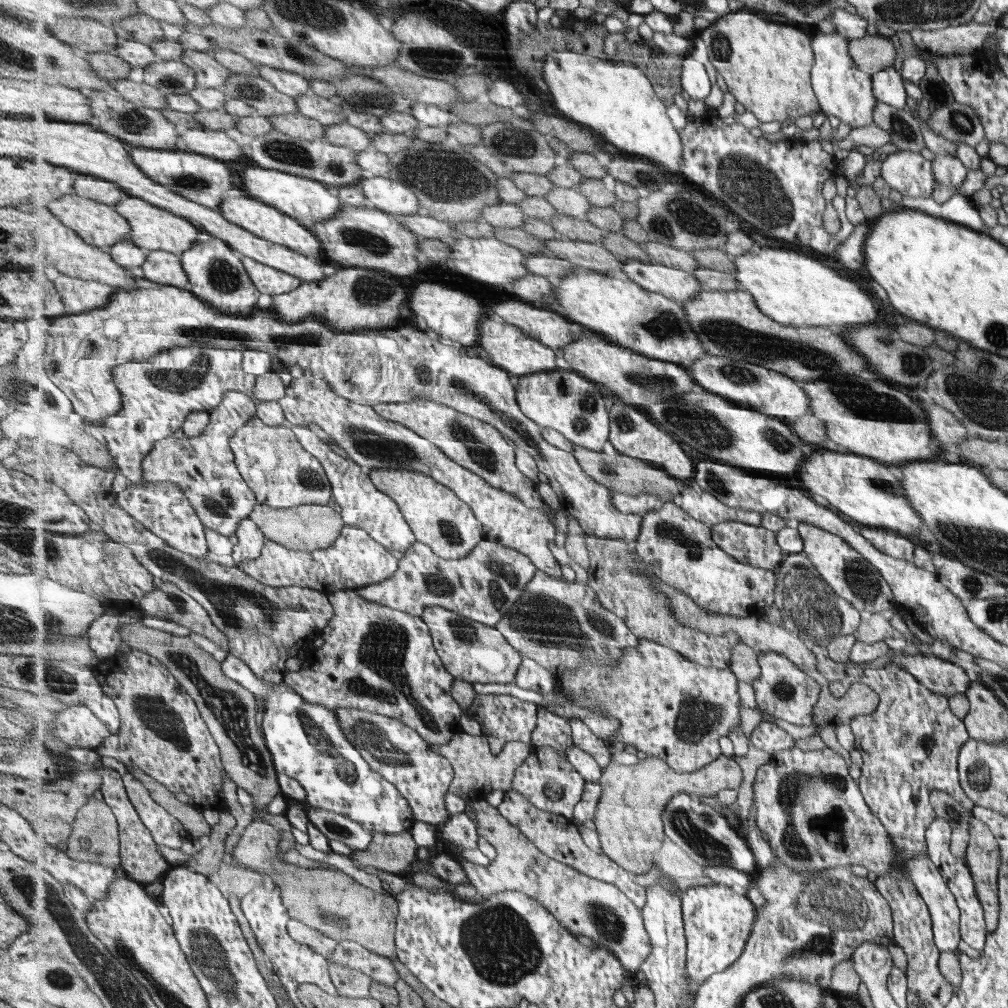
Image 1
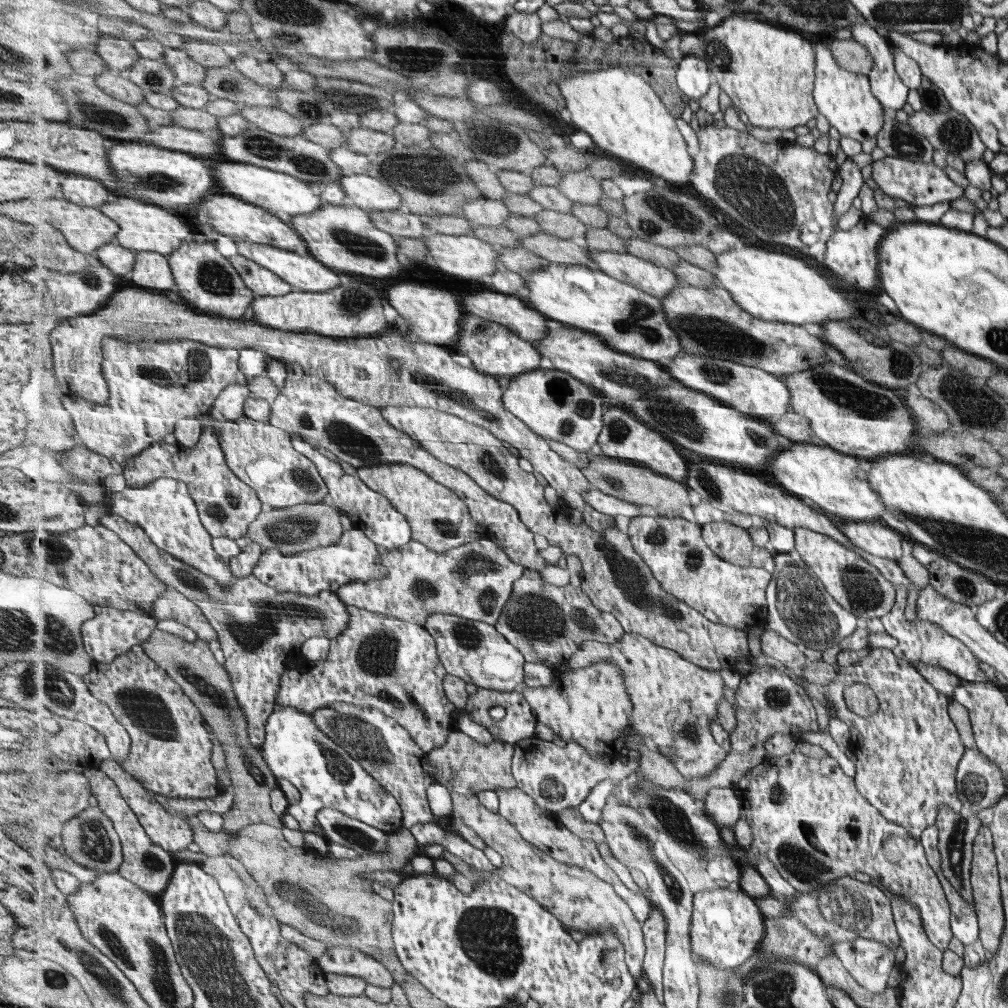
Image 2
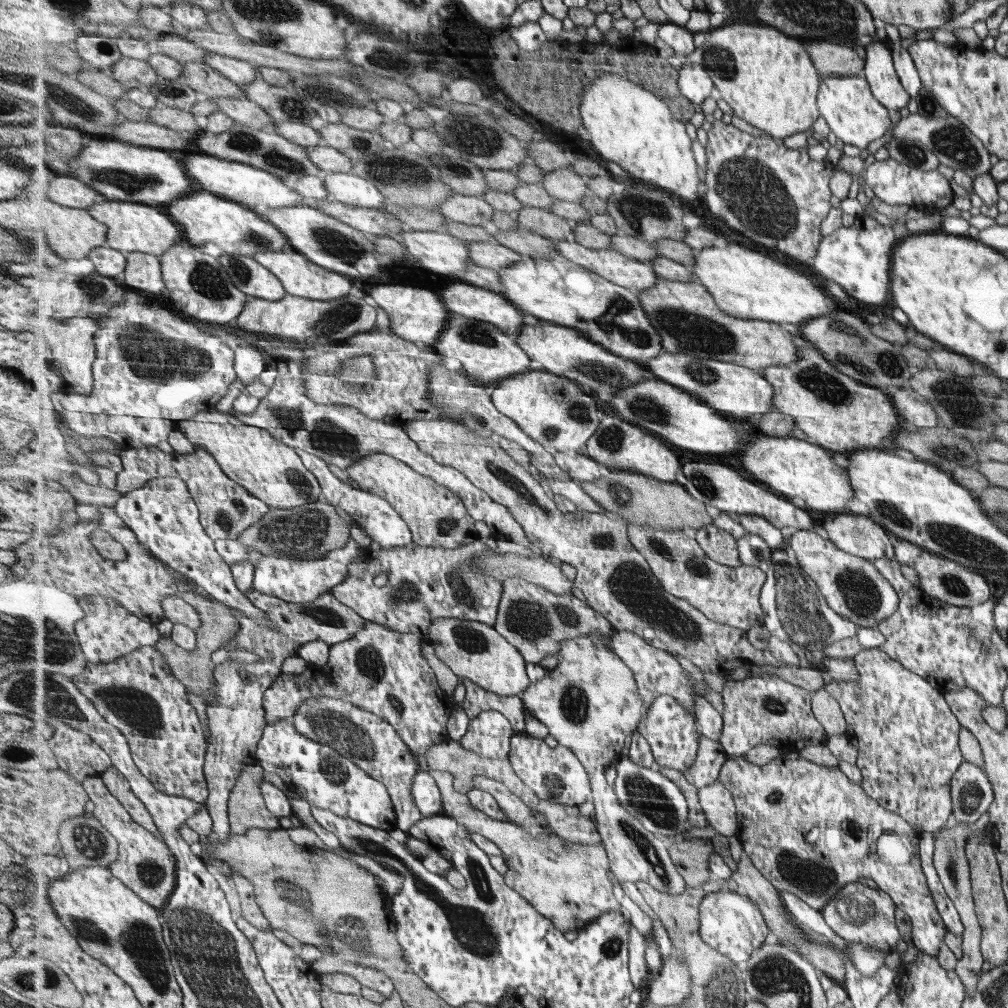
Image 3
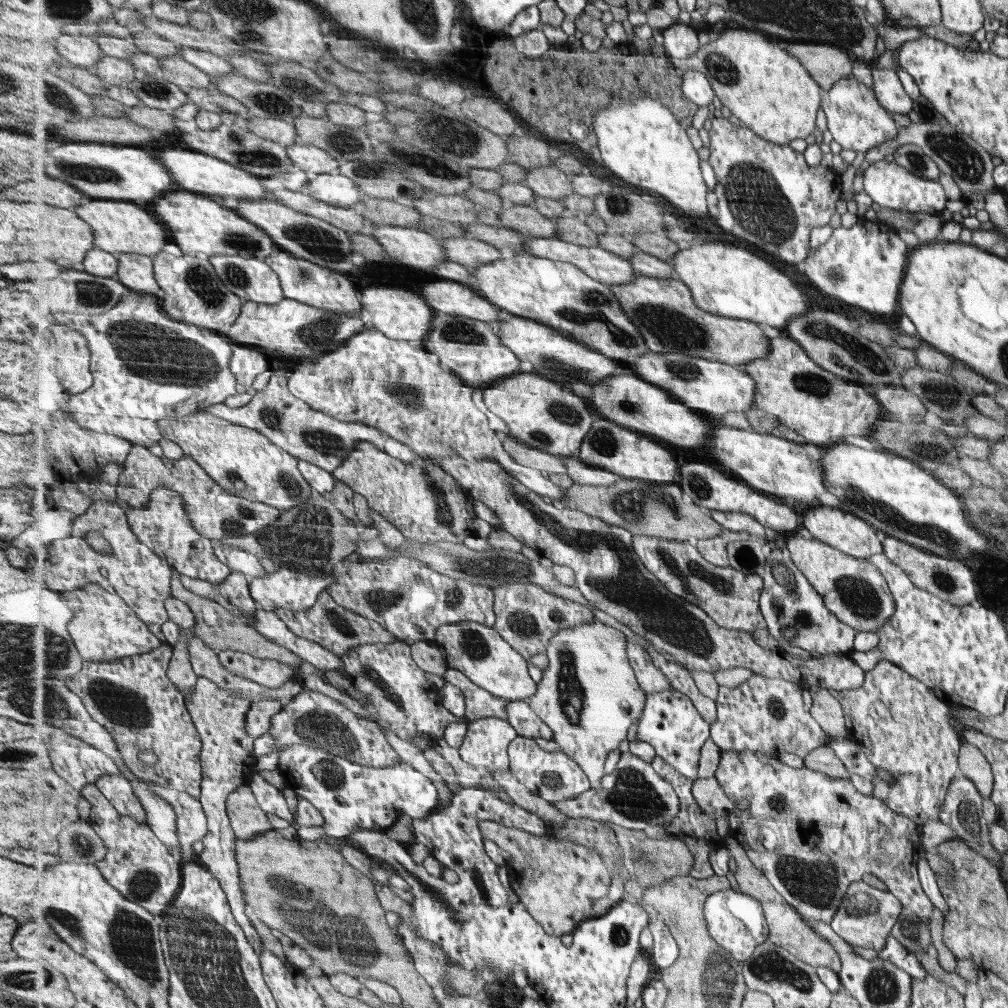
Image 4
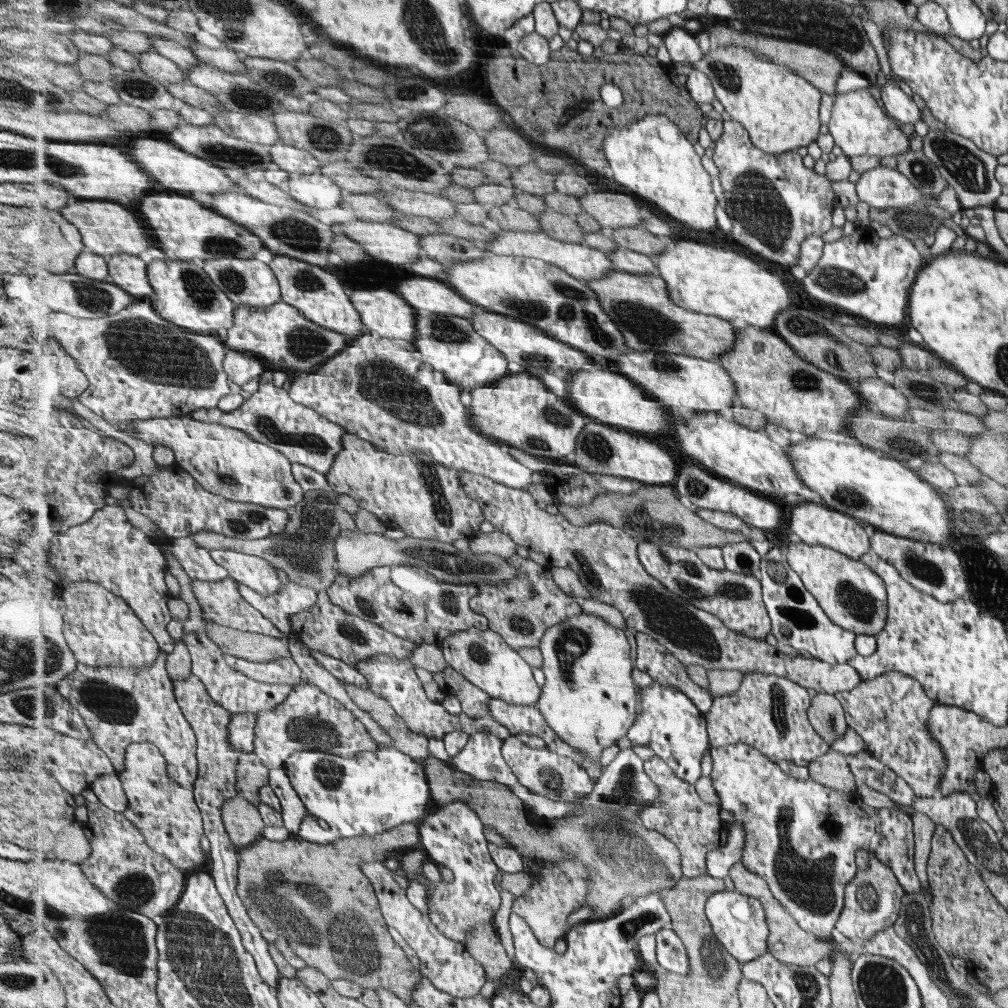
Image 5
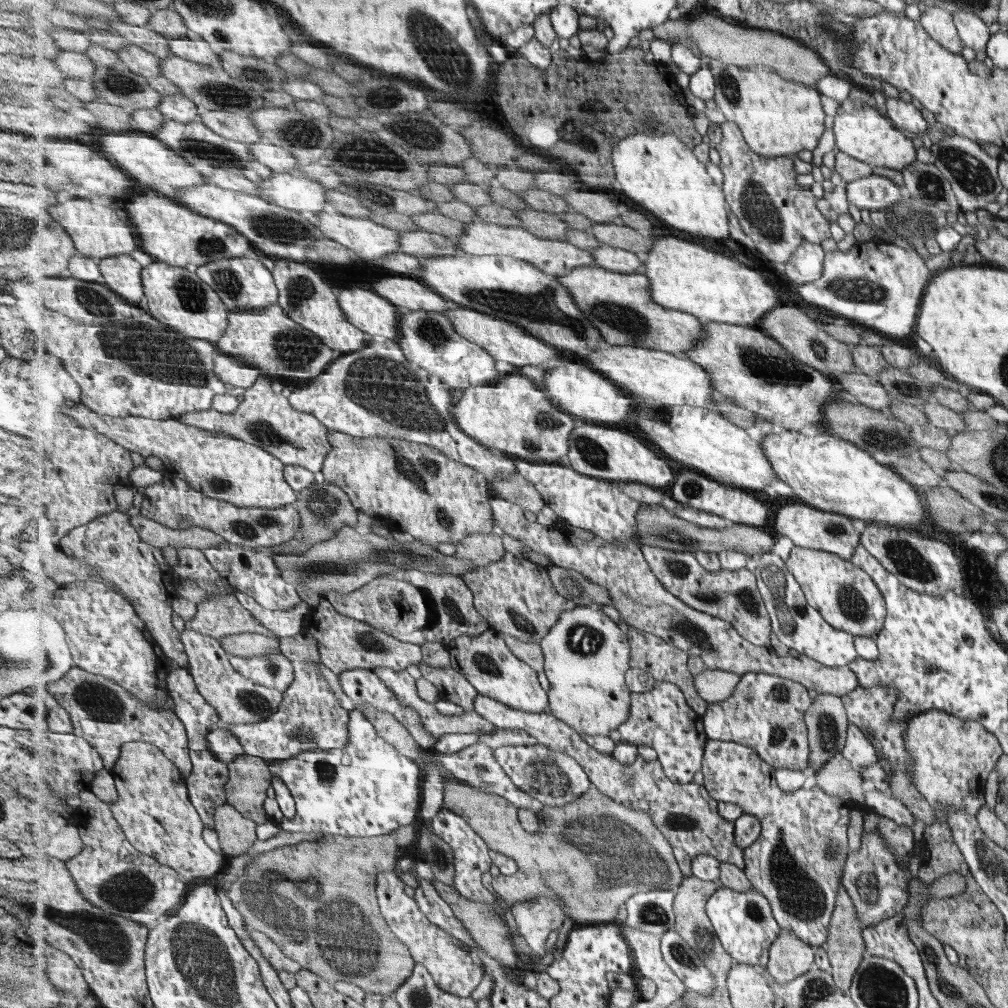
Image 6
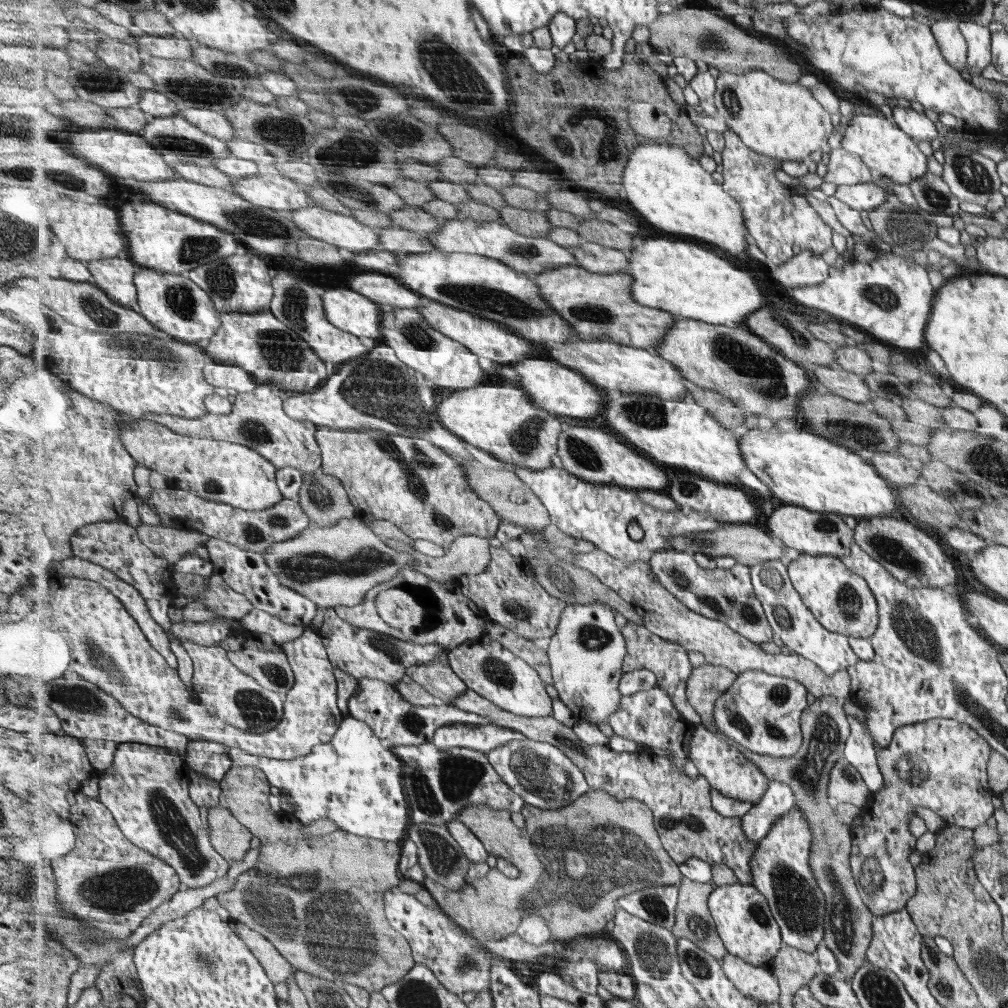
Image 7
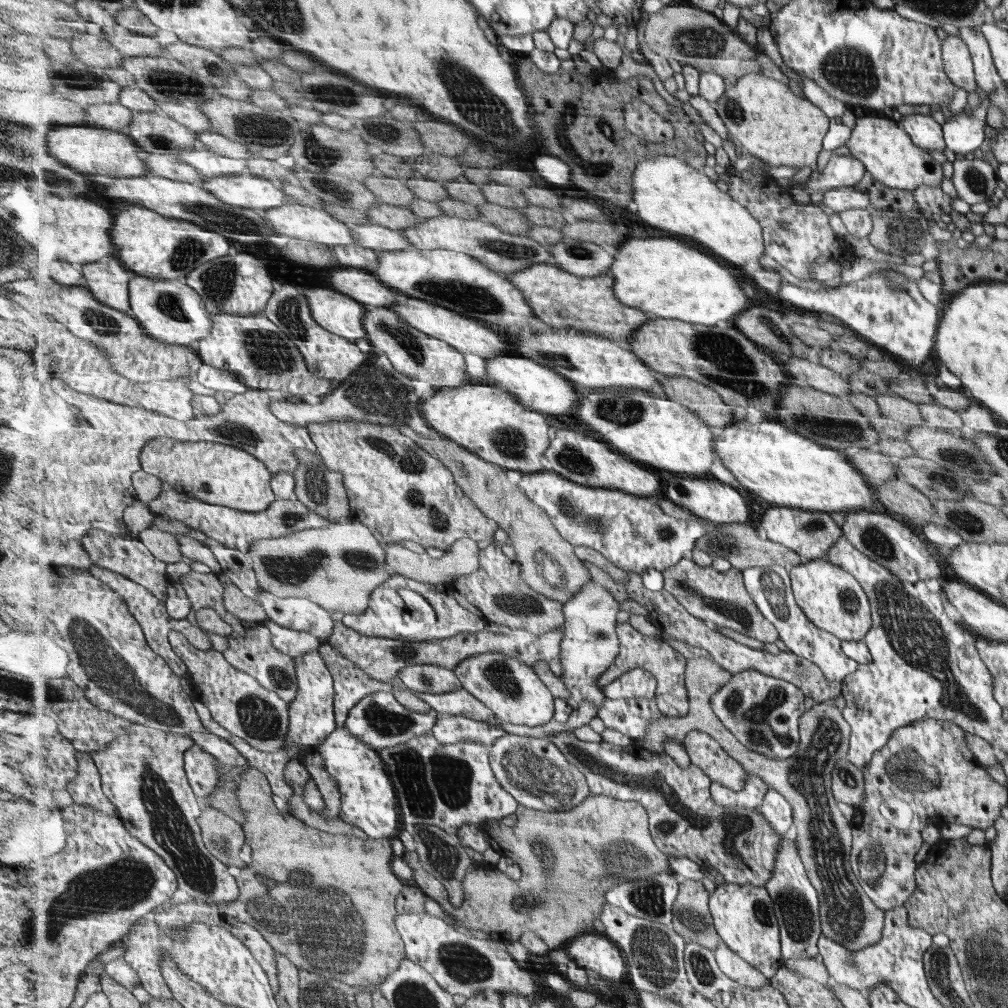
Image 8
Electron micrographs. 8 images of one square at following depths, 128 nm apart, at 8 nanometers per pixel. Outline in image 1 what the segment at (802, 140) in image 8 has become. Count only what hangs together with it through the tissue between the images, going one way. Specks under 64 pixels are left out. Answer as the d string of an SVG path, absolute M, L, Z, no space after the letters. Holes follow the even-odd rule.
M746 9L728 13L699 36L708 50L709 62L723 76L739 108L752 112L761 125L782 123L821 112L812 85L815 60L812 38L793 24L767 22Z

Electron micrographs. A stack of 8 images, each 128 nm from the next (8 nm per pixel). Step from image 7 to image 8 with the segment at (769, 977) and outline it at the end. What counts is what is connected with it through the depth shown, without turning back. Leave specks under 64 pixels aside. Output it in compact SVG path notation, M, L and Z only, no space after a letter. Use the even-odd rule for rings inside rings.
M721 942L714 953L718 960L718 966L729 978L735 979L745 986L751 986L753 989L761 989L761 986L772 984L771 979L767 979L767 976L747 963L739 954L731 950L725 942Z

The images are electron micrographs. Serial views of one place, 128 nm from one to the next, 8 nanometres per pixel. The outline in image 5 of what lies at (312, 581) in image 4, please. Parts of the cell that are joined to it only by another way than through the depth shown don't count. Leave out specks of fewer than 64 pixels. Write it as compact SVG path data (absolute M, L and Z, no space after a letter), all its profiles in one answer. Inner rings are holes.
M237 582L239 594L247 599L265 618L268 618L283 633L292 634L292 616L311 609L318 601L315 588L288 582L275 596L261 596L253 588Z

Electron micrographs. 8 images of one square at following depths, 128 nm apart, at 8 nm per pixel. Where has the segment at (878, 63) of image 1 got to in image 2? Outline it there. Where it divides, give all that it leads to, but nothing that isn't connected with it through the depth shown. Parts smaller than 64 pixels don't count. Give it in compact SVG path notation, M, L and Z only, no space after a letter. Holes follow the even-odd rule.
M857 40L830 41L831 54L838 60L839 66L857 74L869 74L874 69L874 58L863 44Z

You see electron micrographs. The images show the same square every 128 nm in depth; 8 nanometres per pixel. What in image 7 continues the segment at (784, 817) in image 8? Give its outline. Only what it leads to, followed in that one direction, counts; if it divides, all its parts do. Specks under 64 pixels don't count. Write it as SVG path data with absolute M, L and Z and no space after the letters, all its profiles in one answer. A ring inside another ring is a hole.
M771 781L766 796L742 816L743 830L749 840L763 840L771 827L797 804L794 788L783 781Z

